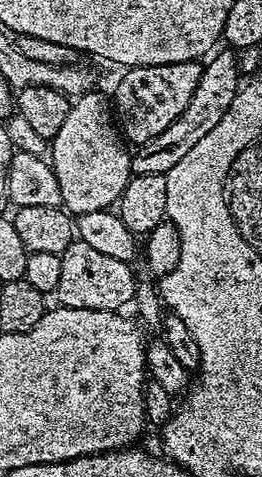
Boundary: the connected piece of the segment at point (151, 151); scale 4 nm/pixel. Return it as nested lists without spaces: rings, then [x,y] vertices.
[[[219,51],[205,61],[200,74],[200,82],[196,86],[196,94],[192,94],[192,102],[188,102],[188,106],[184,106],[184,114],[180,114],[180,118],[176,118],[176,122],[172,122],[172,126],[168,126],[168,130],[164,130],[164,134],[156,134],[156,138],[141,145],[131,155],[130,170],[133,175],[160,174],[165,176],[168,170],[172,170],[172,166],[176,166],[176,162],[180,162],[180,158],[187,156],[188,150],[196,147],[196,142],[204,139],[219,124],[220,118],[224,118],[224,114],[228,114],[228,106],[232,106],[232,102],[240,90],[240,83],[238,84],[240,60],[233,51],[225,51],[222,53]]]

